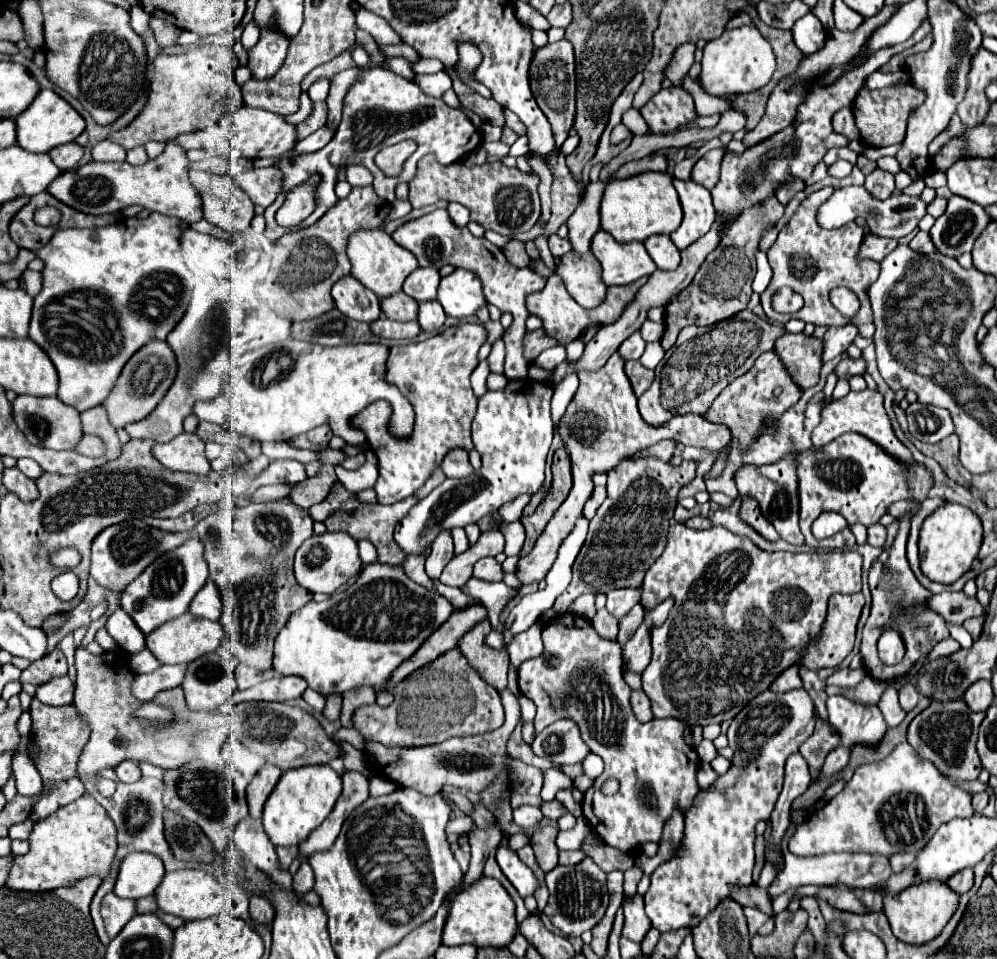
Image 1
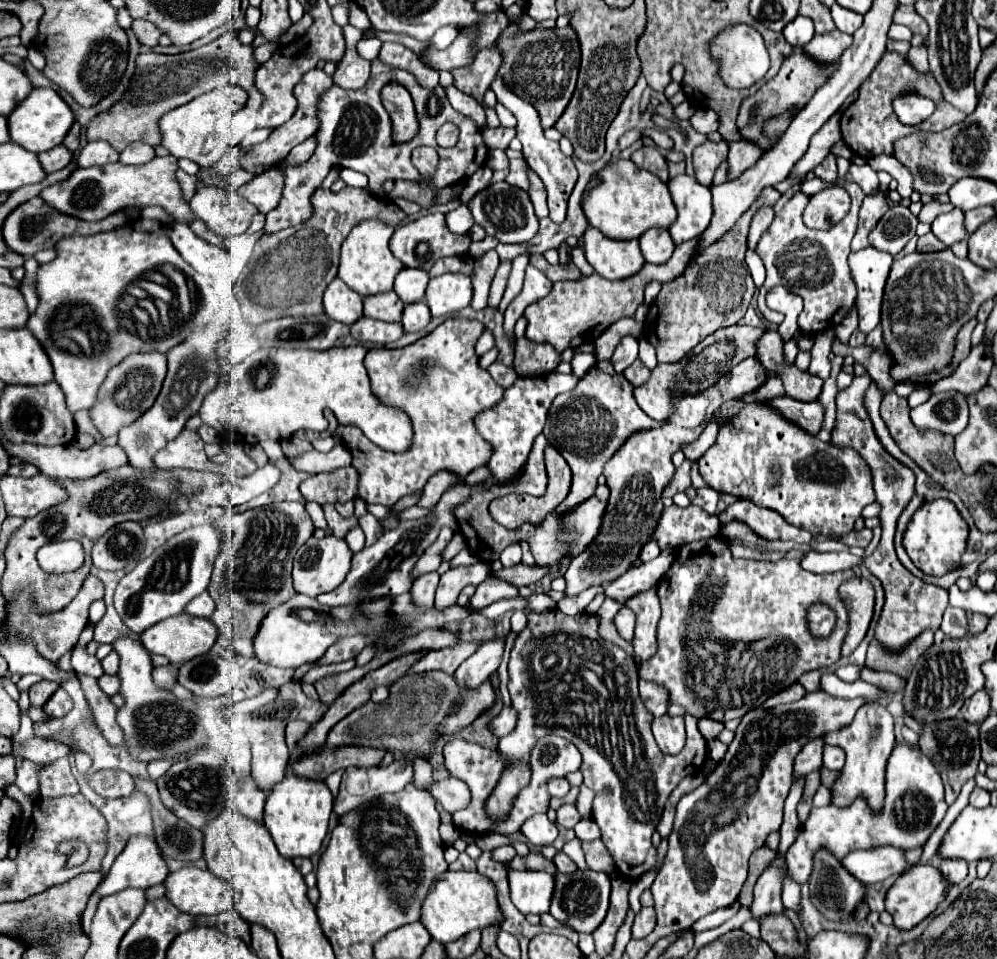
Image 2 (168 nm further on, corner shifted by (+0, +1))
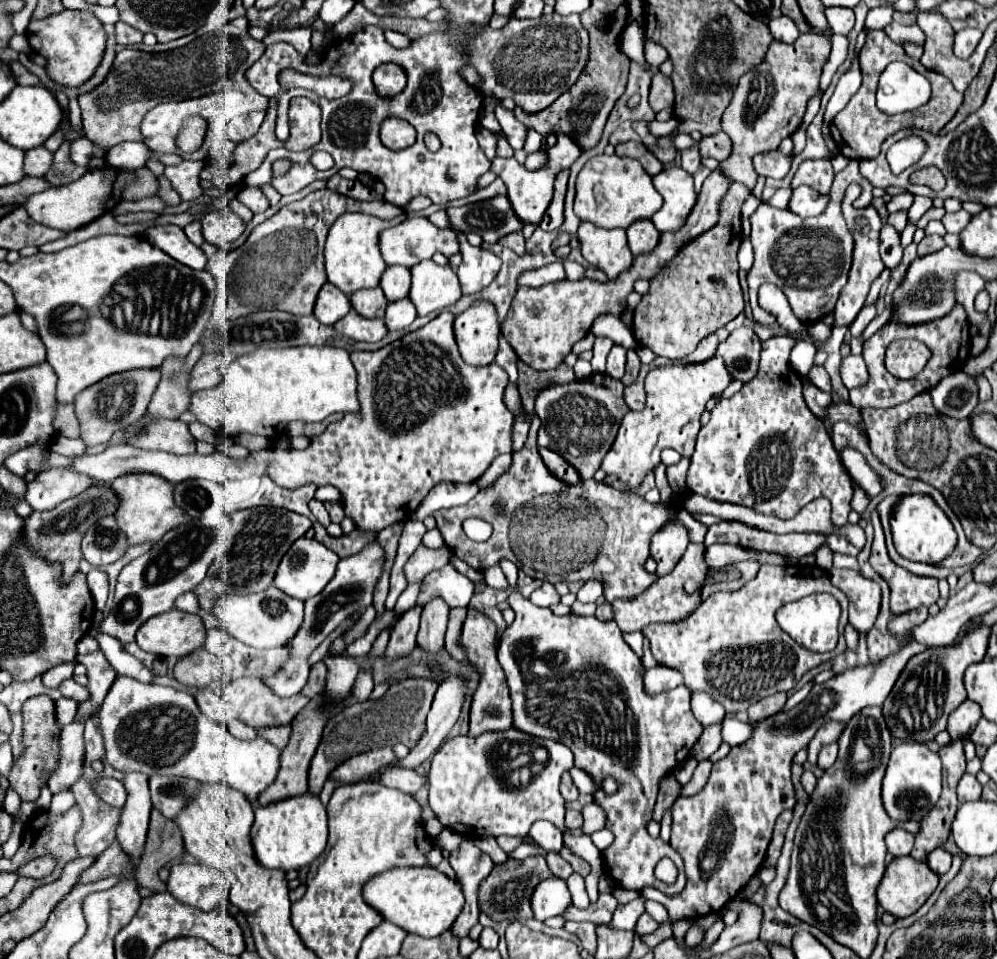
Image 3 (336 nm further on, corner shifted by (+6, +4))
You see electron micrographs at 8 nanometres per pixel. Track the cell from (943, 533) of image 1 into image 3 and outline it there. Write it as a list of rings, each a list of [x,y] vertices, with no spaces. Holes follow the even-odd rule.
[[[905,495],[901,497],[891,515],[891,535],[893,535],[893,545],[897,553],[909,561],[919,561],[919,563],[929,563],[937,565],[945,557],[951,555],[957,543],[955,529],[947,515],[937,507],[937,503],[929,495]]]

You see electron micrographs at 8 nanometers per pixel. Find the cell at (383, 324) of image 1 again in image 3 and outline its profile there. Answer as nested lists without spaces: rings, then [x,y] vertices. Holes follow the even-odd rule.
[[[353,309],[343,319],[339,319],[333,327],[337,333],[341,333],[353,341],[373,343],[373,341],[379,341],[387,335],[383,319],[367,319],[367,317],[357,315]]]

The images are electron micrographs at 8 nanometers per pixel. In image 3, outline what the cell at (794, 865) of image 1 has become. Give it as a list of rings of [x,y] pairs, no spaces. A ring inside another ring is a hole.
[[[893,829],[887,835],[887,849],[889,849],[889,853],[893,857],[909,855],[911,849],[913,849],[913,841],[915,841],[915,835],[911,835],[909,831],[905,831],[905,829]]]

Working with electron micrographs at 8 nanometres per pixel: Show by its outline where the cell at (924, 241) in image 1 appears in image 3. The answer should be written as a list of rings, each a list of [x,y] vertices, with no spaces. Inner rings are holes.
[[[931,235],[931,237],[925,237],[921,243],[919,243],[919,255],[929,255],[929,253],[935,253],[935,251],[941,251],[945,247],[945,241],[943,237],[939,235]]]

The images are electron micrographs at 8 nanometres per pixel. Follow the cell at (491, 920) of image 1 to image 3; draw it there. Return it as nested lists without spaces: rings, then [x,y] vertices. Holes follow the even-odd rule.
[[[413,867],[413,869],[389,869],[375,875],[363,887],[363,899],[369,903],[385,921],[415,933],[421,937],[437,937],[447,931],[463,909],[465,897],[457,881],[447,879],[433,867]]]

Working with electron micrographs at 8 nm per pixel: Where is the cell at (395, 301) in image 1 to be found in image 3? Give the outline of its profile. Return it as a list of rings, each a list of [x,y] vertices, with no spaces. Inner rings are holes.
[[[381,287],[355,291],[349,295],[349,299],[351,299],[351,307],[357,313],[361,313],[363,317],[383,317],[385,315],[387,299],[385,299]]]

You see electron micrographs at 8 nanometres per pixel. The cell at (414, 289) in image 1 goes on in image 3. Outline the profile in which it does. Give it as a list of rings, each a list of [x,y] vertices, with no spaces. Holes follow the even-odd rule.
[[[401,265],[387,267],[385,273],[381,275],[379,287],[383,289],[387,301],[405,299],[409,295],[409,287],[411,287],[411,271]]]

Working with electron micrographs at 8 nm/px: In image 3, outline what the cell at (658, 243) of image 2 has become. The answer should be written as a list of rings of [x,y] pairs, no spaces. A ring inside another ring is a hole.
[[[639,219],[627,229],[627,241],[633,255],[647,253],[659,243],[661,233],[655,229],[651,219]]]

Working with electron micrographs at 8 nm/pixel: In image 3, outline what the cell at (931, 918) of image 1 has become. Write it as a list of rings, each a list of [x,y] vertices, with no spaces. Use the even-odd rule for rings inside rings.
[[[909,855],[895,857],[877,887],[877,899],[895,917],[909,917],[929,899],[935,887],[937,875],[923,861],[915,861]]]

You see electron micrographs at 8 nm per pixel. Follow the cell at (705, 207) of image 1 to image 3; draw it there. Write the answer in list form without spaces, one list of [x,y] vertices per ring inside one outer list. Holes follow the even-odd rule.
[[[667,167],[653,177],[653,185],[663,197],[661,209],[651,217],[653,225],[661,233],[677,231],[697,201],[697,193],[693,191],[693,177],[681,167]]]

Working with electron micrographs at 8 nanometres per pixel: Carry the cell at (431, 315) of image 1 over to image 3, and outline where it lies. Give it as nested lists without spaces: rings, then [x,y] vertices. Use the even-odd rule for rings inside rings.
[[[401,299],[401,301],[393,301],[387,305],[383,321],[389,331],[399,331],[399,329],[409,327],[415,317],[417,317],[417,313],[415,313],[411,299]]]

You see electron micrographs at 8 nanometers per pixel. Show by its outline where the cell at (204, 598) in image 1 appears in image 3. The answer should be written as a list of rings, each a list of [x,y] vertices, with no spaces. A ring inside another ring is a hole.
[[[185,593],[185,595],[181,595],[181,597],[175,601],[175,607],[181,609],[181,611],[187,611],[187,613],[197,613],[199,603],[197,603],[195,593]]]

